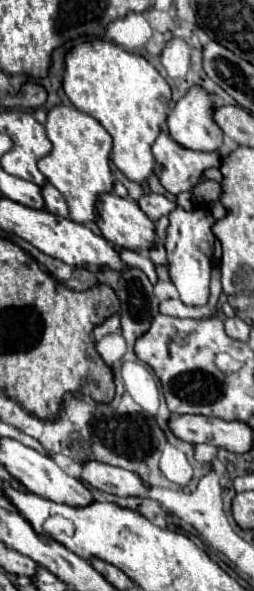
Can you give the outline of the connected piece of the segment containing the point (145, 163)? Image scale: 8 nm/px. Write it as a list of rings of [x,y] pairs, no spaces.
[[[100,40],[86,42],[86,44],[76,46],[66,56],[64,92],[70,98],[70,102],[74,104],[74,108],[78,108],[80,112],[90,114],[92,118],[96,118],[106,128],[106,132],[112,136],[112,140],[114,140],[112,162],[118,166],[118,170],[128,180],[140,184],[142,188],[148,188],[146,186],[148,178],[156,170],[162,170],[162,166],[156,162],[156,158],[152,154],[152,144],[154,144],[156,136],[160,134],[160,126],[166,120],[166,104],[170,104],[170,100],[172,100],[170,86],[158,74],[158,70],[146,58],[142,58],[138,54],[130,54],[130,52],[122,50],[120,46],[116,46],[112,42],[100,42]]]

